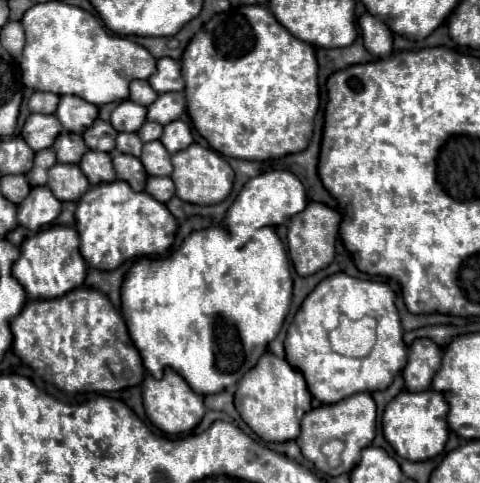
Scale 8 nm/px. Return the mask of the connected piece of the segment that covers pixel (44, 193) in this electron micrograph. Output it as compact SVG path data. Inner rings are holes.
M48 186L32 188L26 202L18 206L18 224L28 230L40 230L60 214L60 202L54 198Z

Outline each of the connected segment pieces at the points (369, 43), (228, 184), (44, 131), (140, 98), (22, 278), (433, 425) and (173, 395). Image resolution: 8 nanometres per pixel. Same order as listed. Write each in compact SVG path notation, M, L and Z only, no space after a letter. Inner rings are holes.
M364 14L358 24L362 30L364 46L374 58L392 54L392 32L384 22L374 18L372 14Z
M190 144L186 150L174 154L172 162L174 162L174 172L170 178L176 184L176 196L182 198L184 202L210 206L222 202L230 194L234 182L234 170L216 150L204 148L200 144Z
M30 114L22 128L22 138L34 152L38 152L50 148L60 132L62 124L54 114Z
M148 80L130 82L130 100L132 102L138 102L140 106L150 106L150 102L154 102L154 98L158 98L158 94L152 90Z
M50 226L30 236L20 246L20 258L14 262L14 278L22 284L28 298L58 298L84 284L86 262L78 252L78 232L70 226Z
M404 390L384 410L382 416L384 438L400 458L406 458L410 462L422 462L434 458L444 450L444 444L448 440L446 414L448 414L446 400L436 390L426 390L426 392Z
M166 370L162 380L154 380L152 376L146 376L142 382L142 398L144 398L144 408L146 408L148 420L166 434L192 432L206 412L204 398L200 394L194 394L194 390L190 390L190 386L186 386L186 380L180 374L176 374L174 370Z

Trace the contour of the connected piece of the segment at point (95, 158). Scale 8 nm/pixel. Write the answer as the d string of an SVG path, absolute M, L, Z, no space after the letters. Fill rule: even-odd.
M88 150L82 160L80 160L80 170L86 174L90 184L100 184L100 182L114 182L116 172L112 166L112 156L106 152L96 152Z

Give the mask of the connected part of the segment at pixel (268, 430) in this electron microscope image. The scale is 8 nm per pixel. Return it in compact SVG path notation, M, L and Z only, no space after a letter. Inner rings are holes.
M272 352L262 354L258 364L246 372L242 382L238 382L238 390L234 394L238 414L264 442L296 440L300 434L300 420L312 408L310 402L312 396L302 374L294 370L284 358L278 358Z

